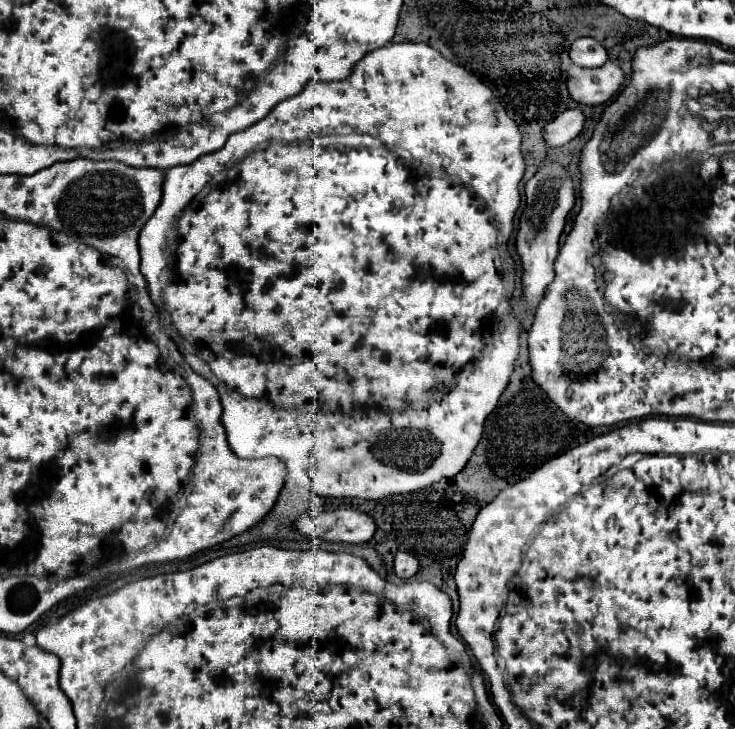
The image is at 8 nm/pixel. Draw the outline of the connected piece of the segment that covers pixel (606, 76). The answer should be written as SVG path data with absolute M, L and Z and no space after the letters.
M608 60L600 68L568 68L568 90L572 100L578 104L606 104L620 92L622 86L624 72L614 60Z

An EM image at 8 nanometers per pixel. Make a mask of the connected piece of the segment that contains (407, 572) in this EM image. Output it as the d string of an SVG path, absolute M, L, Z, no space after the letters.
M398 552L394 558L394 572L402 580L410 580L420 572L420 562L414 554L408 552Z

